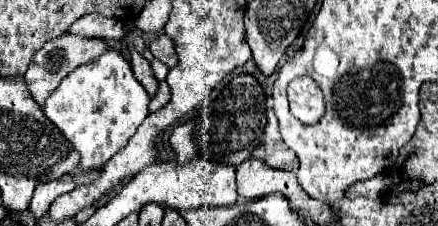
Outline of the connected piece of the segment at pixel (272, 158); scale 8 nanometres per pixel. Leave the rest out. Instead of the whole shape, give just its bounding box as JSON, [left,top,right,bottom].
[261,110,299,174]

